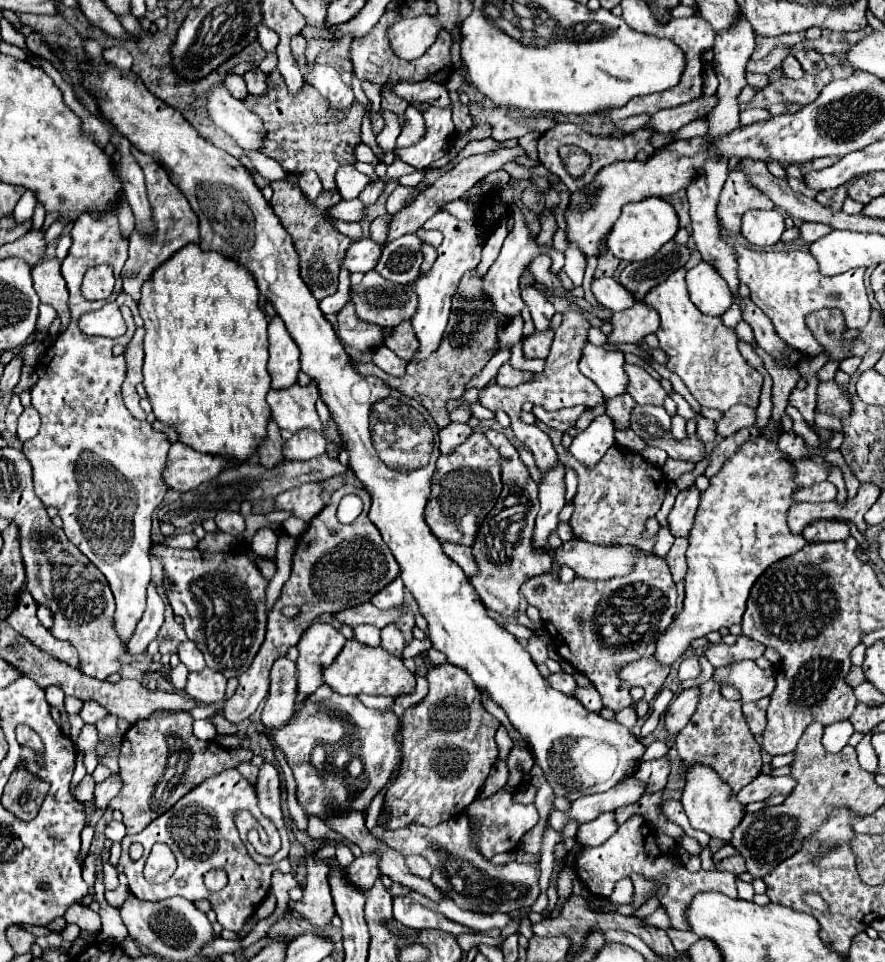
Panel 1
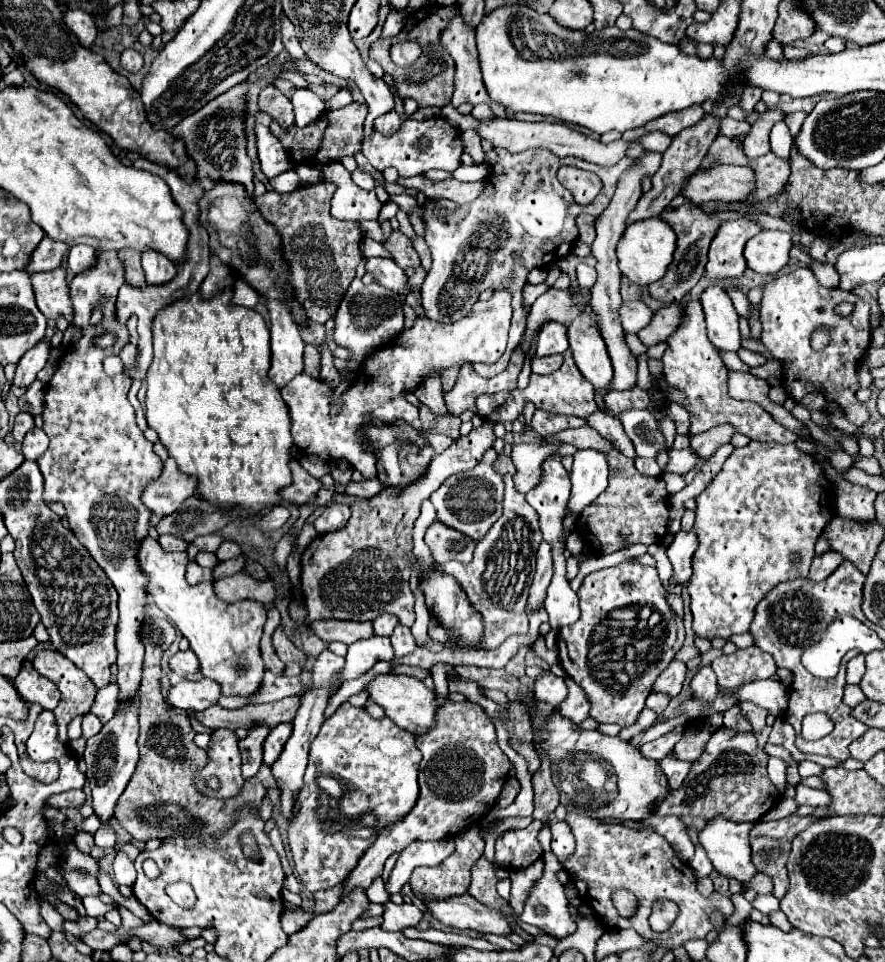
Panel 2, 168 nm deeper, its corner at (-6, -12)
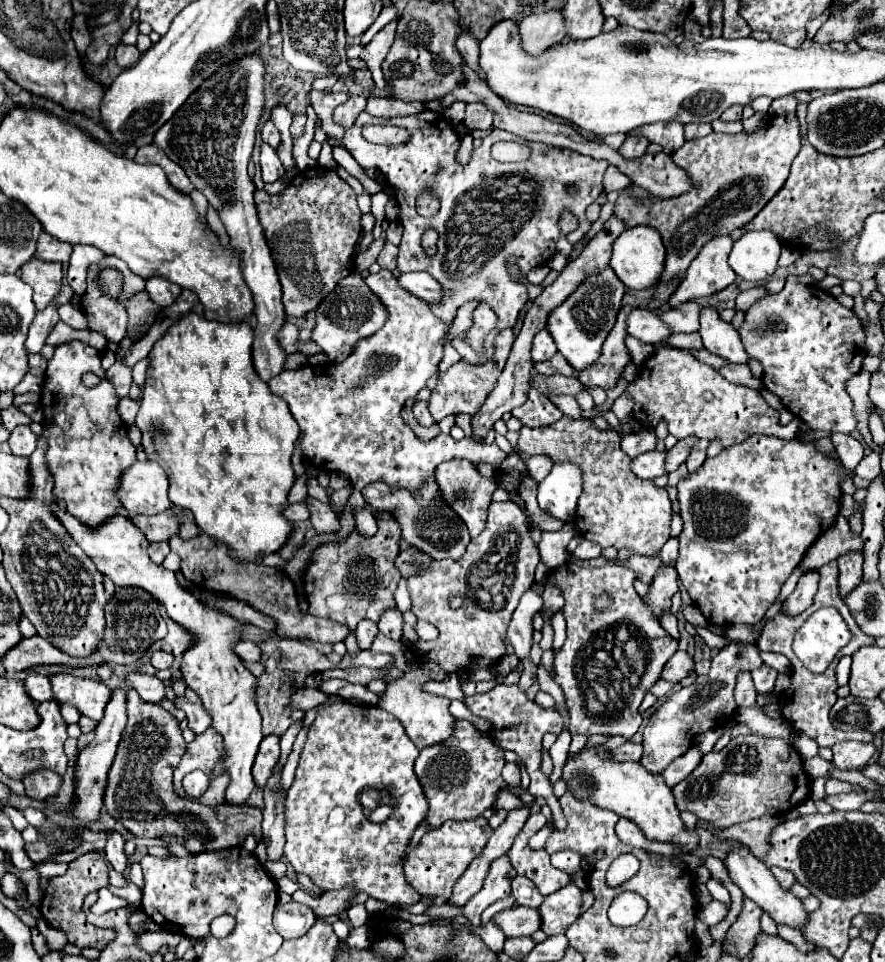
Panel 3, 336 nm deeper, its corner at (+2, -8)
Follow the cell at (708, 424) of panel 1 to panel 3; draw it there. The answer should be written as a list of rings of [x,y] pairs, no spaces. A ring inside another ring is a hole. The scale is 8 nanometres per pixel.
[[[650,450],[640,454],[638,458],[634,458],[632,462],[632,472],[640,474],[640,478],[658,478],[662,474],[666,474],[666,452],[660,450]]]

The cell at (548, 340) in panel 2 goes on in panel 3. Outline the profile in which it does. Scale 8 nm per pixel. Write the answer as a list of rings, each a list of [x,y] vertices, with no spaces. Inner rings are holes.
[[[540,330],[532,342],[532,360],[544,362],[556,354],[556,344],[552,340],[552,334],[548,330]]]

